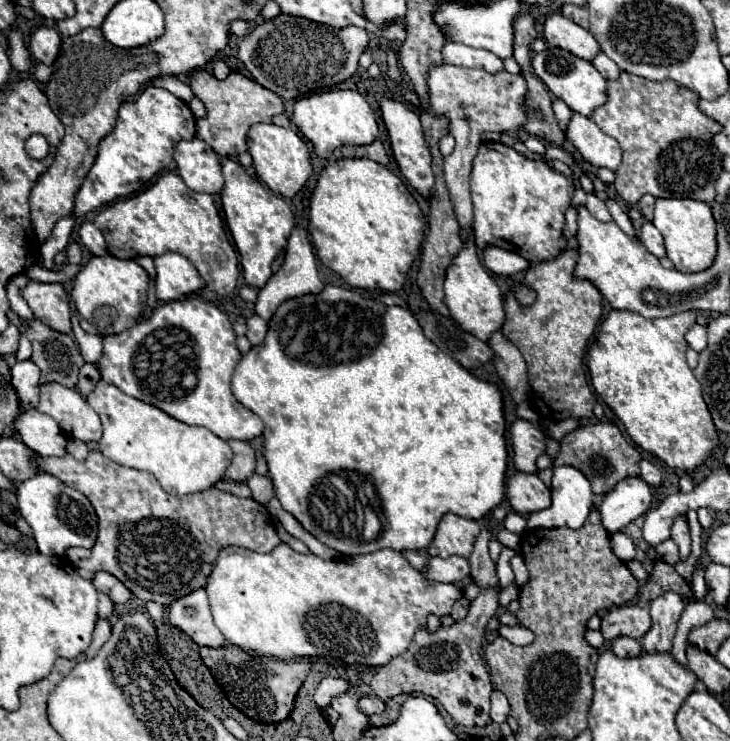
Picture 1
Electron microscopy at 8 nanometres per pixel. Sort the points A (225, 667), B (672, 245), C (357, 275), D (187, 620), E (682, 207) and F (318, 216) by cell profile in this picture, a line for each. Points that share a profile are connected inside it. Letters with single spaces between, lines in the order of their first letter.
A
B E
C F
D

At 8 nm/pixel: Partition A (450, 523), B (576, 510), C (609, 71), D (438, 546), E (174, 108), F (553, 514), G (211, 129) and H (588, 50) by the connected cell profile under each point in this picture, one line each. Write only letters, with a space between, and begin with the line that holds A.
A D
B F
C
E
G
H

